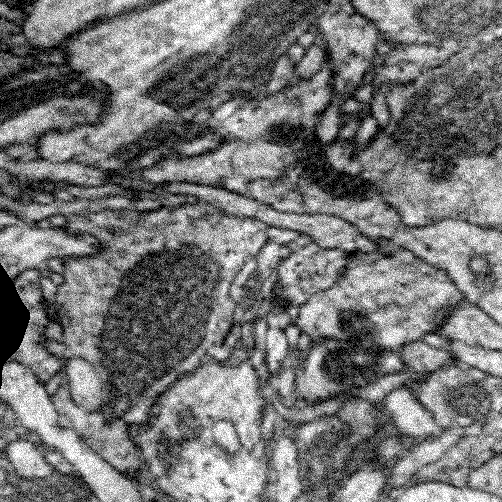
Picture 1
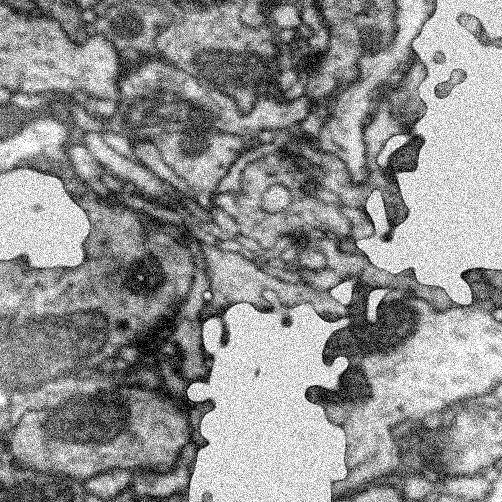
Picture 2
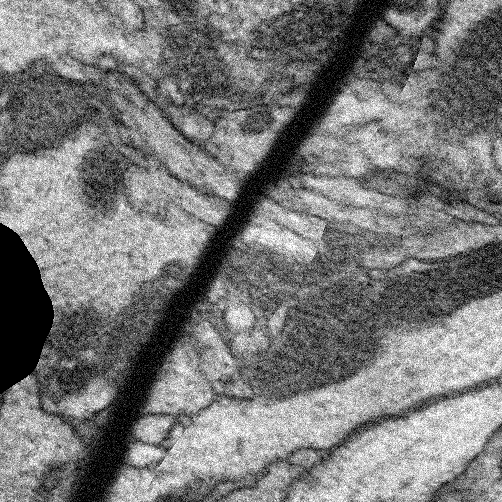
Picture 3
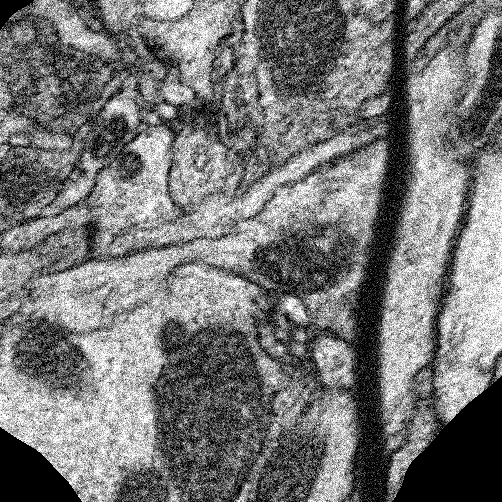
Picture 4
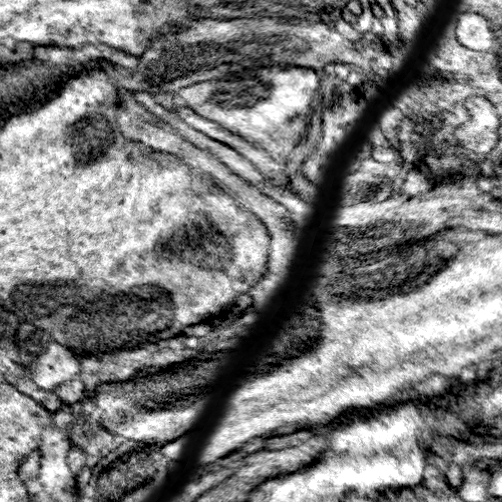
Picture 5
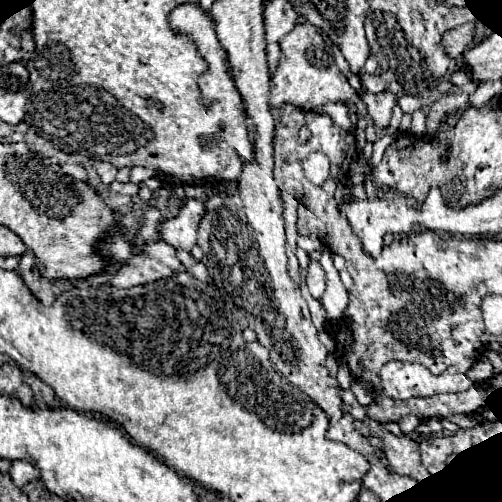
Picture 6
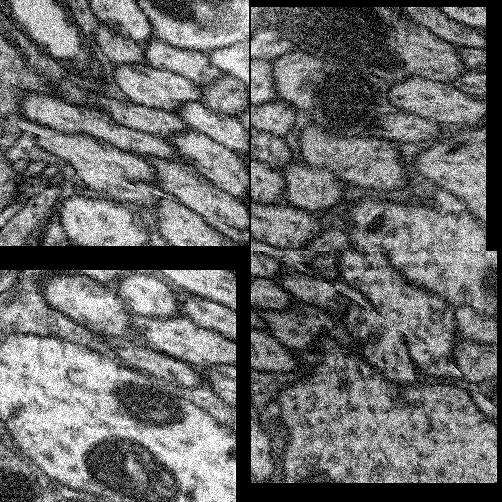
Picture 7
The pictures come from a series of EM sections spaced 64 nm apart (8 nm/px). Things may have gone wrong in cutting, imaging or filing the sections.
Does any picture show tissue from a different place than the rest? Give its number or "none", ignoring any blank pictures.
7

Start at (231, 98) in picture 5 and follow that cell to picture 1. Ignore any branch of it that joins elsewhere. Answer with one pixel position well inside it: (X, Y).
(392, 293)

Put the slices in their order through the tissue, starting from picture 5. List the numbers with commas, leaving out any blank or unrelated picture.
5, 2, 6, 3, 4, 1

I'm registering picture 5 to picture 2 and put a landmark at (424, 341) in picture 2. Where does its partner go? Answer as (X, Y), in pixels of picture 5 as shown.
(454, 280)

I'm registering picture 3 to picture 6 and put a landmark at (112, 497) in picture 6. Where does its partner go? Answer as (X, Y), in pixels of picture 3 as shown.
(441, 466)

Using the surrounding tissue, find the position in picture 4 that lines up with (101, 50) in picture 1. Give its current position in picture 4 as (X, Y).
(436, 197)

